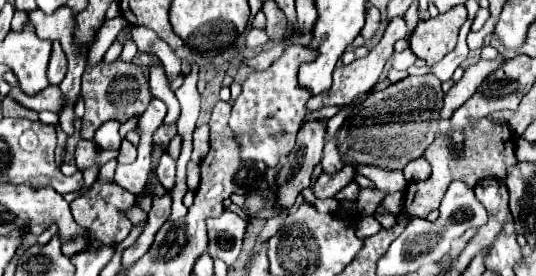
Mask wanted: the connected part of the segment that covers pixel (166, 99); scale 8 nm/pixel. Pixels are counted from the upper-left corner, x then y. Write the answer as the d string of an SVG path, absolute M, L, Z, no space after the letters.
M148 52L148 56L151 56L156 60L149 70L149 86L150 91L156 98L160 98L166 106L168 106L168 114L164 118L164 124L174 124L180 116L180 106L178 106L178 100L174 96L174 92L168 88L168 78L166 78L166 72L164 72L164 66L162 62L156 58L156 54Z

